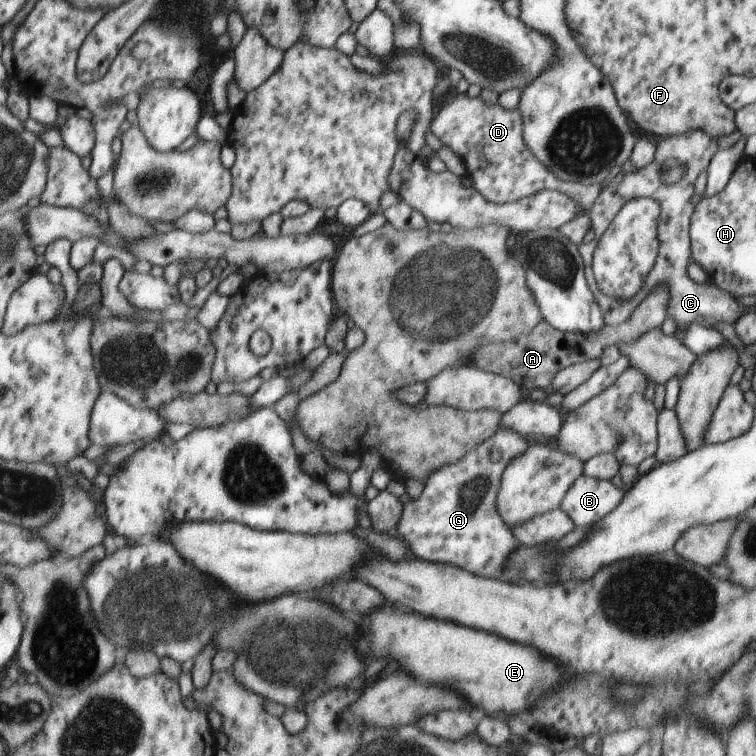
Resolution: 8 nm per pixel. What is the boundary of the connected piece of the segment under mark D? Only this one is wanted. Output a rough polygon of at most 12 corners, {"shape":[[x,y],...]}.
{"shape":[[454,91],[432,133],[488,202],[543,190],[588,215],[599,184],[563,181],[525,143],[518,108]]}

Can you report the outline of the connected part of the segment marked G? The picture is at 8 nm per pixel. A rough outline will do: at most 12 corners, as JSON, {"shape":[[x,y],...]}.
{"shape":[[499,428],[434,472],[397,527],[414,556],[498,578],[521,544],[497,510],[529,451]]}

